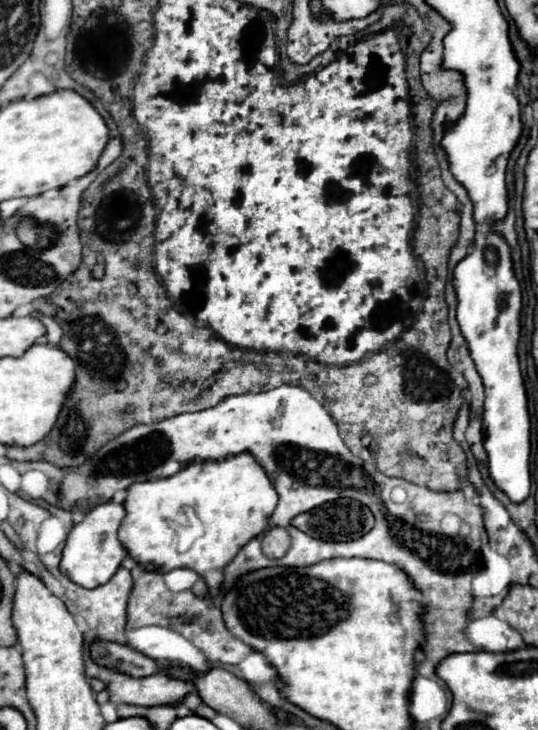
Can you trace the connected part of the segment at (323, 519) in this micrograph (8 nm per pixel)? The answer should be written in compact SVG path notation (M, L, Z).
M337 499L317 507L317 531L315 511L301 513L293 519L293 525L311 537L323 541L351 541L359 539L373 529L373 513L369 507L355 499Z

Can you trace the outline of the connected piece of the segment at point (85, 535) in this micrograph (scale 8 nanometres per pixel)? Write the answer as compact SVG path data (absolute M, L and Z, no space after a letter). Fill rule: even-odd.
M107 501L107 503L93 507L81 523L75 523L63 547L63 557L59 563L61 573L85 589L95 589L107 583L119 569L121 561L127 557L127 551L117 539L117 529L123 517L125 517L123 505Z

